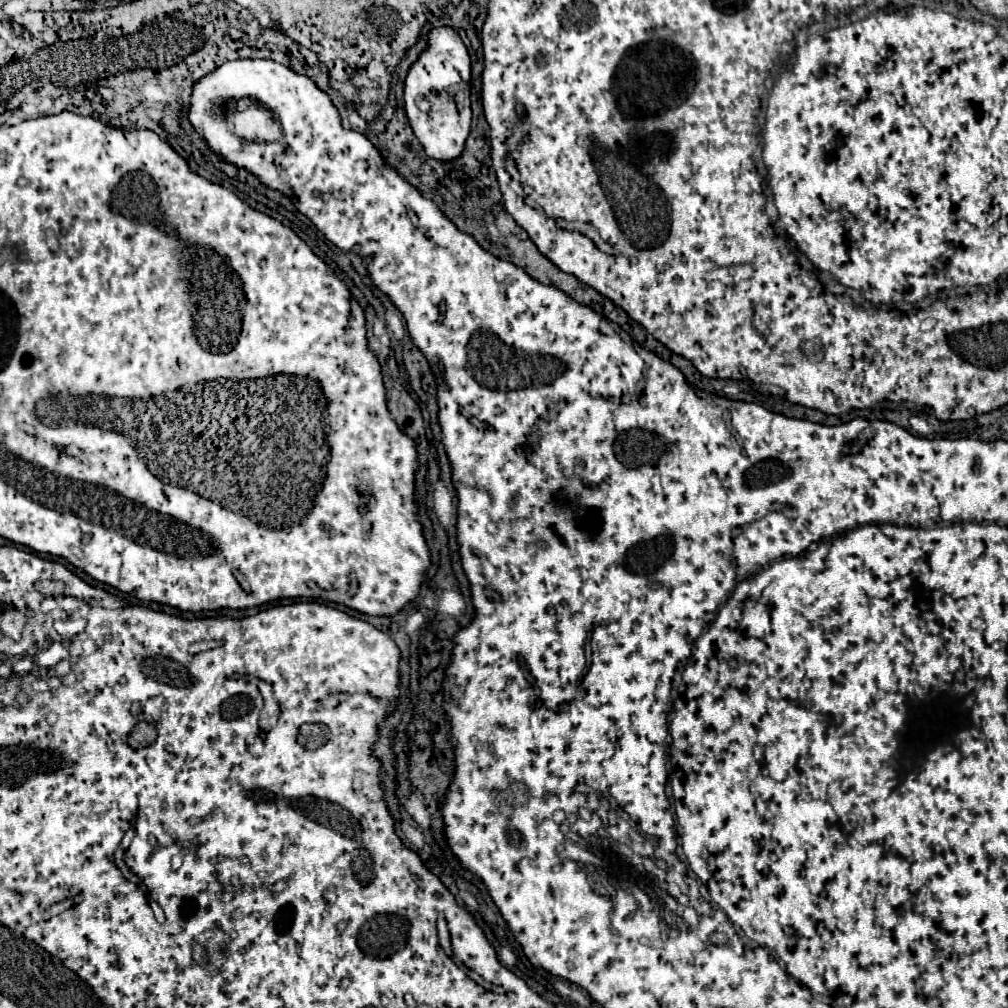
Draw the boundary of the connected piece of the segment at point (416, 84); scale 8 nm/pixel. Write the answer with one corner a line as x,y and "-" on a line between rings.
451,26
431,28
425,50
411,64
405,78
405,112
425,152
437,160
453,160
465,146
471,128
471,64
469,52

